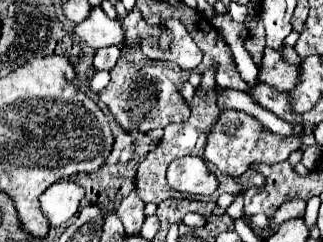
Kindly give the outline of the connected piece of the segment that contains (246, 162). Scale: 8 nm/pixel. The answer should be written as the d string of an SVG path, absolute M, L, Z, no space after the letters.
M230 108L230 110L224 110L218 116L216 124L212 126L212 130L208 134L204 158L208 162L212 162L222 174L242 176L252 162L262 162L262 164L272 166L272 164L288 160L288 156L302 146L302 134L304 134L304 126L294 124L292 136L280 136L276 132L270 132L258 118Z

